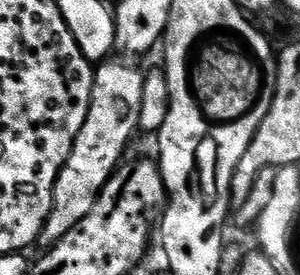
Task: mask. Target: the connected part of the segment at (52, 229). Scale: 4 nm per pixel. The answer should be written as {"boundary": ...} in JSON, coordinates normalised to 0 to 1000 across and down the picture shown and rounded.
{"boundary":[[[363,215],[323,233],[307,284],[307,371],[280,469],[267,480],[240,560],[180,680],[180,724],[160,804],[147,818],[140,876],[150,895],[177,898],[313,753],[327,709],[353,665],[403,611],[400,582],[440,513],[440,495],[467,469],[467,393],[473,389],[483,269],[463,265],[423,218]]]}

